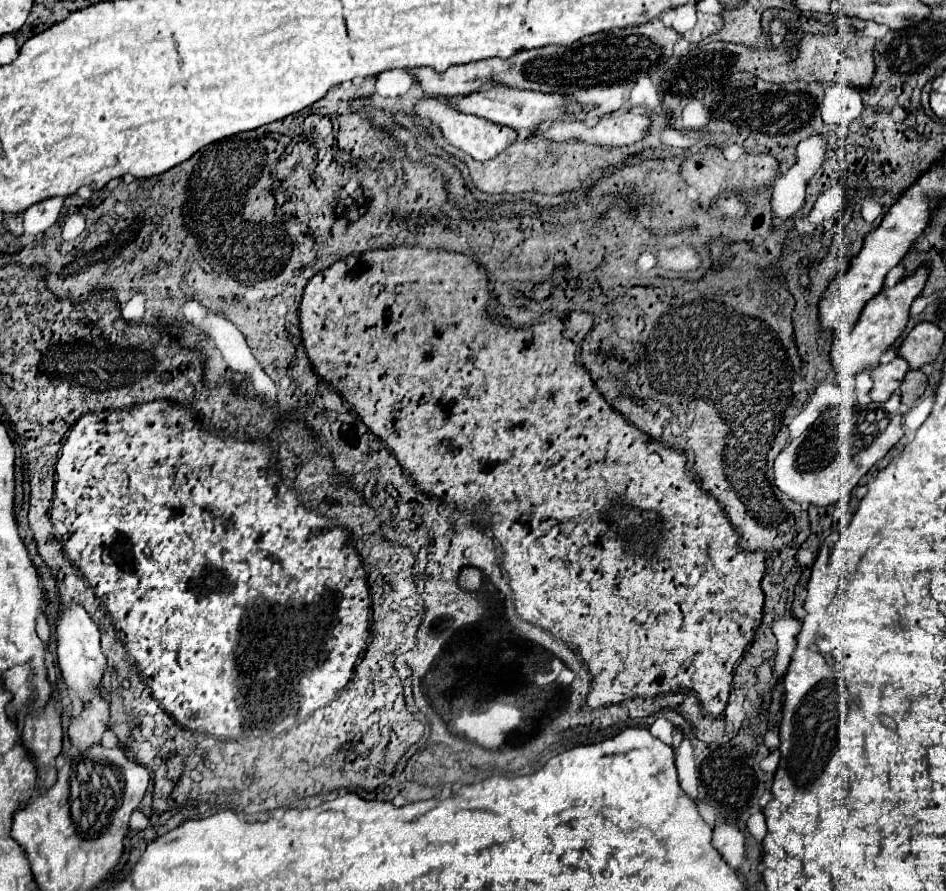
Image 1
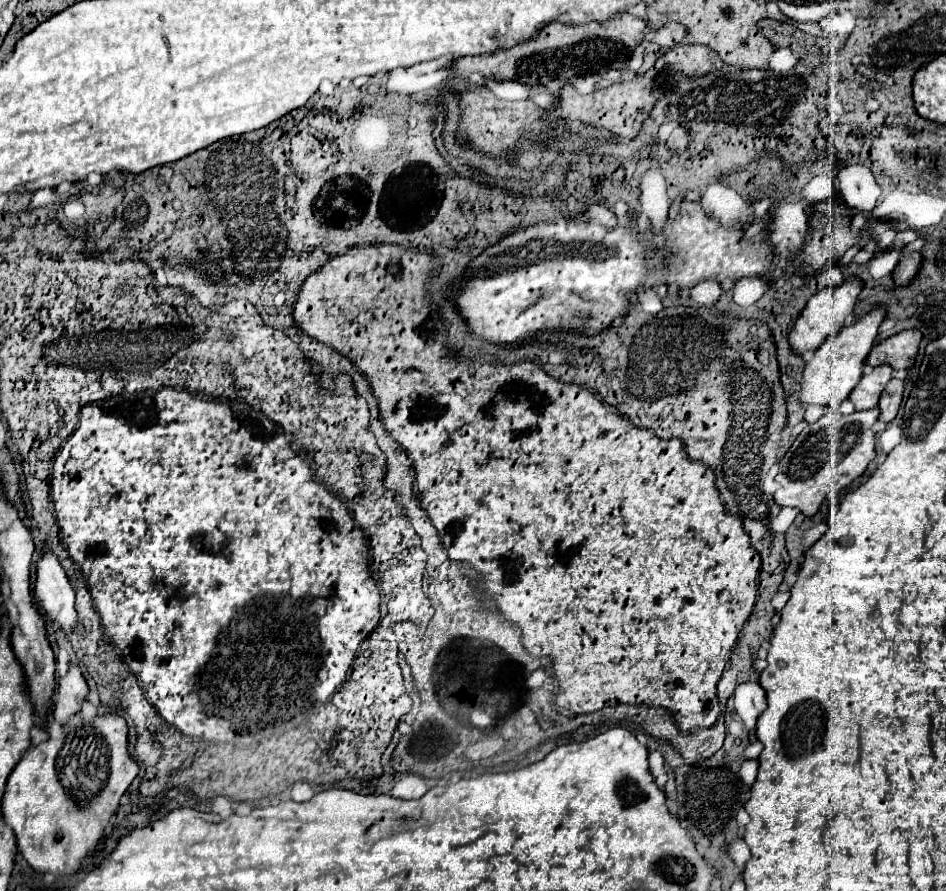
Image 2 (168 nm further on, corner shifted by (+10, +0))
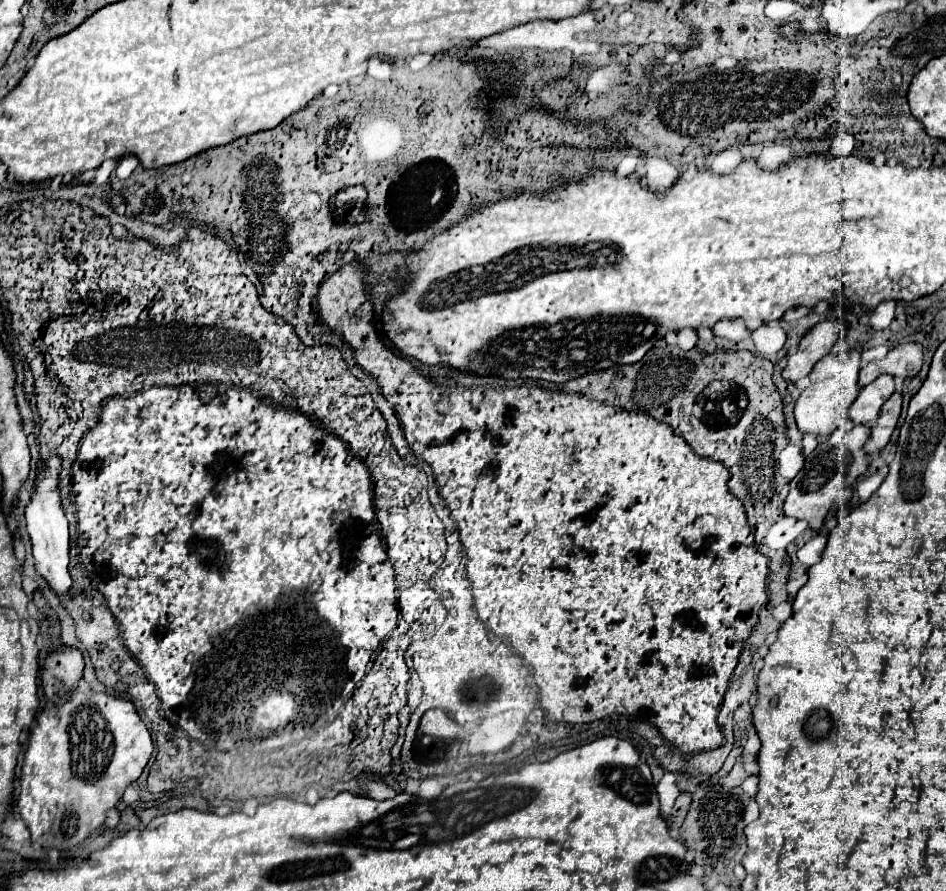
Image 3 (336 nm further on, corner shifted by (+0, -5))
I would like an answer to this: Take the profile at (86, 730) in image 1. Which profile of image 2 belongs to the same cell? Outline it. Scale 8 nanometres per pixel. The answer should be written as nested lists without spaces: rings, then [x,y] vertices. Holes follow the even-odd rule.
[[[70,666],[70,672],[60,678],[58,694],[54,694],[54,710],[52,716],[58,724],[66,724],[70,716],[82,712],[82,704],[88,696],[88,684],[78,666]]]

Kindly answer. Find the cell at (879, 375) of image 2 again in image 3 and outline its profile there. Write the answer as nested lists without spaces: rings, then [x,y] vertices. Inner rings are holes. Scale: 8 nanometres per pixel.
[[[880,375],[876,381],[860,389],[856,401],[850,407],[850,419],[854,425],[870,425],[878,419],[880,407],[894,393],[892,375]]]

